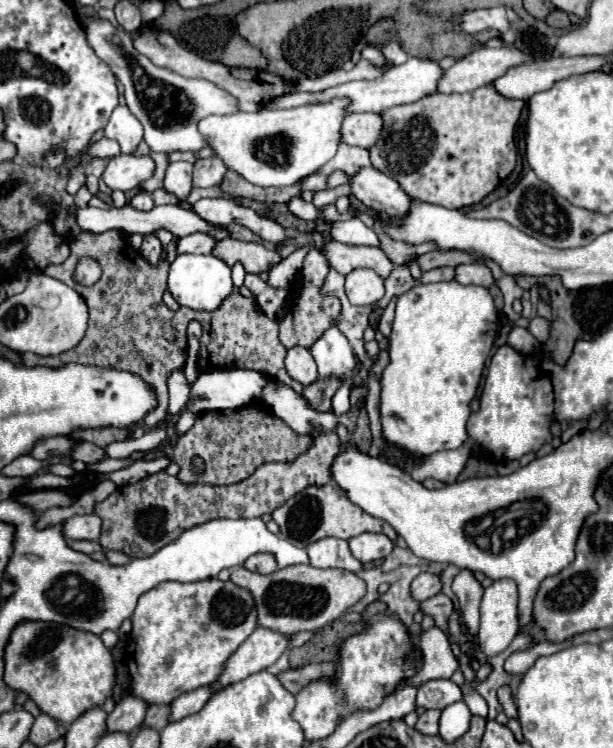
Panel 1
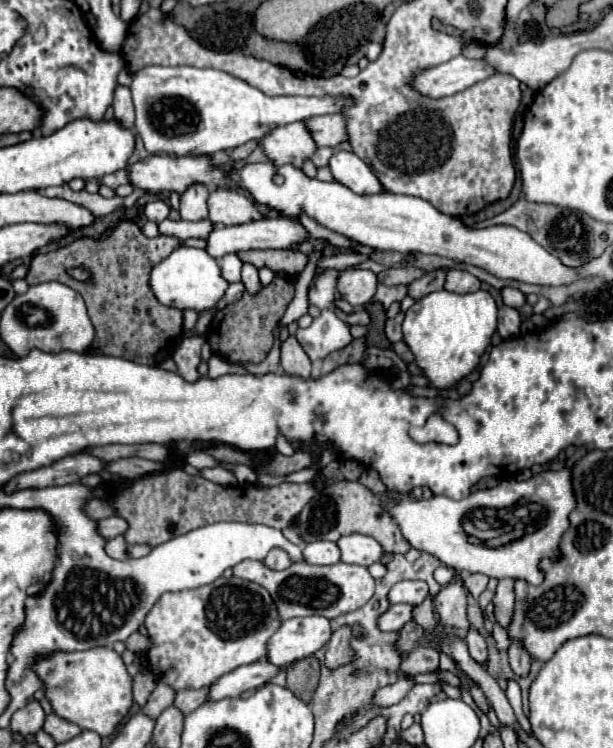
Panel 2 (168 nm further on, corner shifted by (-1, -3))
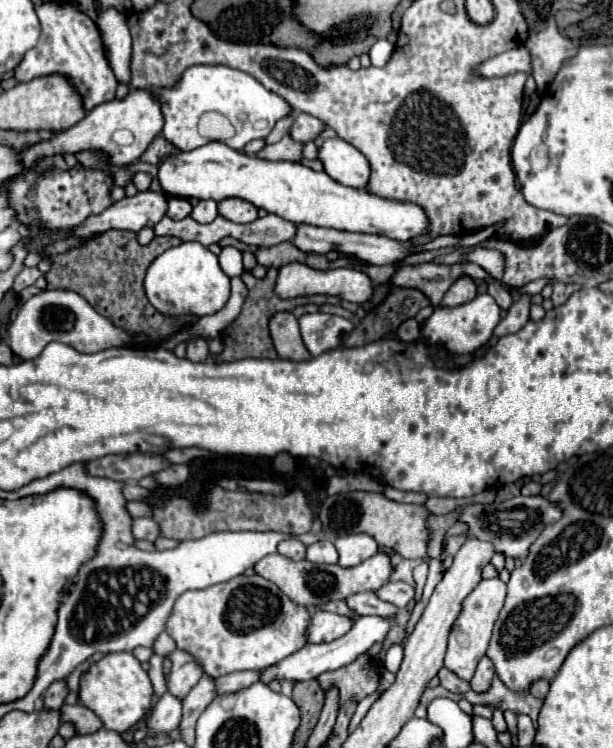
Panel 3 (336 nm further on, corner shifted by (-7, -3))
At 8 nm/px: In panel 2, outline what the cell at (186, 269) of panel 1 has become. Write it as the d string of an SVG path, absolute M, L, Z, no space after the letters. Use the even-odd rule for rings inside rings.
M179 246L151 270L151 288L157 300L163 302L165 306L173 306L179 310L185 308L191 308L195 312L211 310L223 298L227 286L229 282L223 278L219 264L205 250L199 248Z

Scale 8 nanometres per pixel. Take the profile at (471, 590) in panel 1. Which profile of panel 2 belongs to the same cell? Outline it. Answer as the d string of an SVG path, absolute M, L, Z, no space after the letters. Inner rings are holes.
M469 628L465 634L465 640L467 640L469 654L473 660L477 662L487 660L487 642L485 642L485 636L477 628Z

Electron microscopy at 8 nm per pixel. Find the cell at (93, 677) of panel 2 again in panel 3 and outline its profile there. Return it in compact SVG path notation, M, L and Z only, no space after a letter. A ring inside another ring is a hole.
M131 652L107 654L81 676L79 702L91 708L103 720L103 728L113 732L125 732L139 720L143 720L151 708L151 696L153 684L149 680L149 674Z

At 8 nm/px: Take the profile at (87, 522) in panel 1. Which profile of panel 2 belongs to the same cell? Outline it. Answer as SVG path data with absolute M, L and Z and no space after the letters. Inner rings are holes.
M109 516L97 522L97 532L101 532L101 536L105 538L115 538L119 534L123 534L127 530L127 522L119 516Z

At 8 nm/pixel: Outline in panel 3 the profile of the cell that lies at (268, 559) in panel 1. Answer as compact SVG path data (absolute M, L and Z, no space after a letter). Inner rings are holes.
M283 540L279 546L277 546L277 552L291 558L291 560L303 560L305 558L305 550L307 546L299 540Z

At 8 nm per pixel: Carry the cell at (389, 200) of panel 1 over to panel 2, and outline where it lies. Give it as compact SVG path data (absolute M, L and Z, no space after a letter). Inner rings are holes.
M339 152L329 160L329 168L337 182L345 184L355 194L377 194L383 192L379 178L373 174L369 164L365 164L353 152Z

